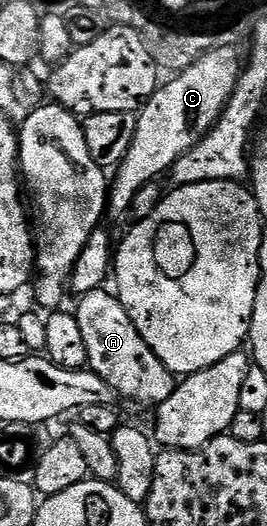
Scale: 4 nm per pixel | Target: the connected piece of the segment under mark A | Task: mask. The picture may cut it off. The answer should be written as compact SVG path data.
M106 288L93 290L77 299L76 317L84 336L84 348L88 348L88 369L113 388L119 399L127 398L130 402L156 408L172 396L176 376L160 361L156 352L148 348L144 336L136 332L136 324L132 324L121 302L108 291Z

